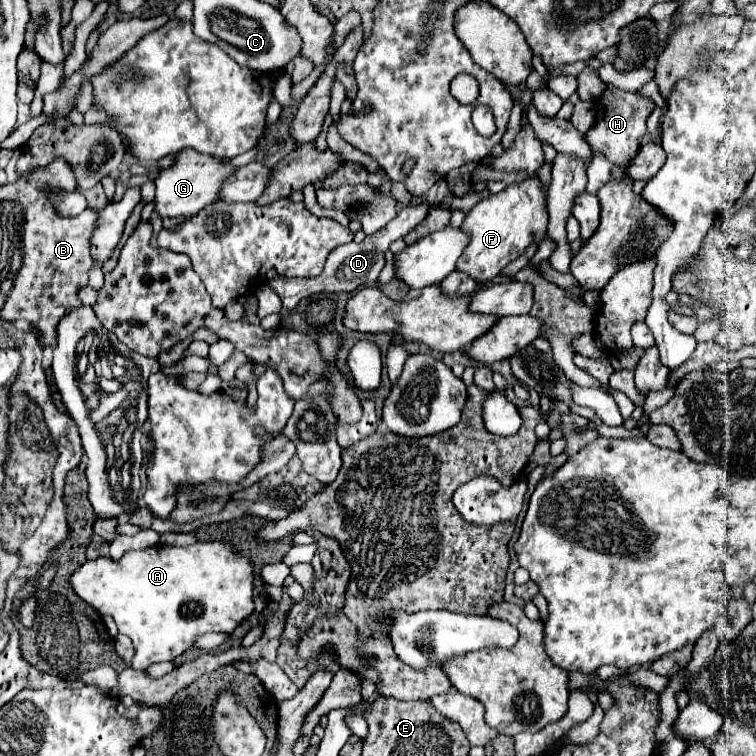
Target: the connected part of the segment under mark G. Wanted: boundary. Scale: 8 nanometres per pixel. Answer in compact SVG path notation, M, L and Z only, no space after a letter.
M182 149L174 157L174 165L162 169L156 177L156 211L162 217L192 217L220 197L222 185L236 173L236 167L226 157L212 157Z

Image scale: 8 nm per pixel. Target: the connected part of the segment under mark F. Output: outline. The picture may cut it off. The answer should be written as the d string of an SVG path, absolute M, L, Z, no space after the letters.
M528 177L520 183L508 185L504 191L490 195L486 199L482 199L464 219L462 229L470 235L470 245L464 249L464 253L460 255L456 267L458 271L468 273L472 279L492 279L496 275L500 275L500 271L516 261L520 255L524 255L524 251L532 245L532 243L540 243L546 235L546 227L548 227L548 203L546 203L546 189L542 185L542 181L538 177Z

